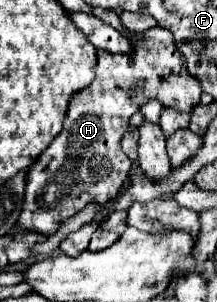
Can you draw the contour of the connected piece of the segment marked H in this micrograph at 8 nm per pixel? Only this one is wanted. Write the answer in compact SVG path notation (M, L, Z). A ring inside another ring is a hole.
M155 28L143 36L135 36L131 42L135 46L131 56L105 50L97 52L95 80L71 98L61 134L31 166L27 198L17 222L19 226L51 236L63 218L77 214L91 202L105 202L111 198L129 176L133 164L123 154L119 142L129 126L131 114L137 112L141 104L151 98L159 98L163 106L173 106L177 110L187 110L199 104L201 84L197 78L185 76L189 74L187 62L175 48L167 30ZM43 218L47 220L47 228L43 226Z

